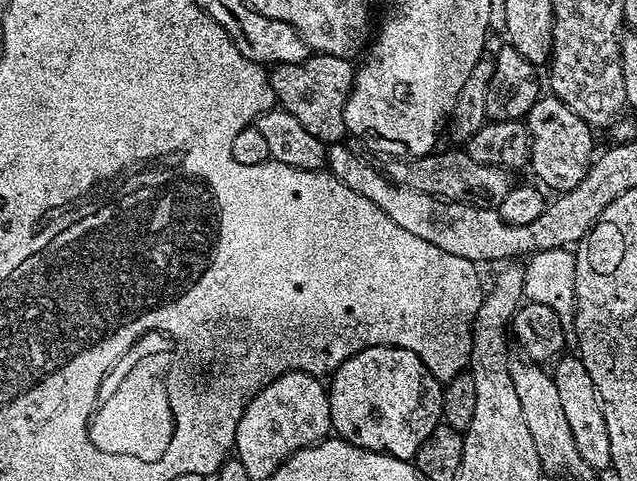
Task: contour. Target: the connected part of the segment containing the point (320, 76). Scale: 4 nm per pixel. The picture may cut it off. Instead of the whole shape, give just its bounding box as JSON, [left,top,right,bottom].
[269,54,357,145]

